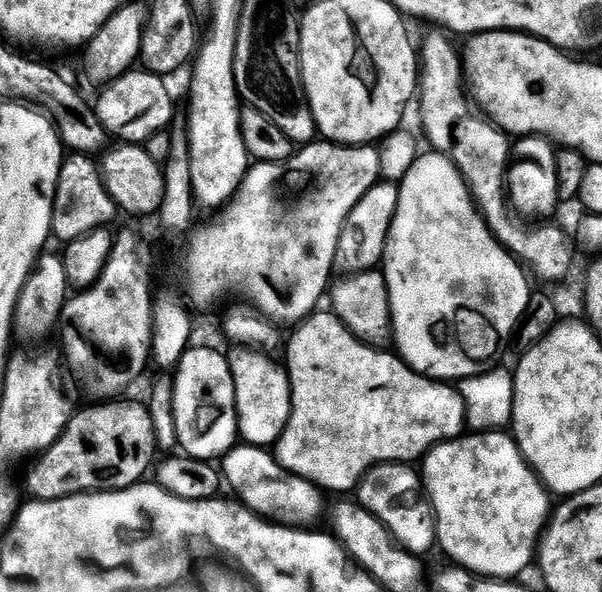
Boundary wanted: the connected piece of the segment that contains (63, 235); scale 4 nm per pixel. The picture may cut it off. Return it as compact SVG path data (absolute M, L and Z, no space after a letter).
M75 154L64 159L63 169L57 182L55 191L55 209L51 219L51 231L54 239L68 242L81 239L83 236L110 225L110 220L117 213L117 205L107 193L107 186L103 182L100 169L91 161L87 154Z

